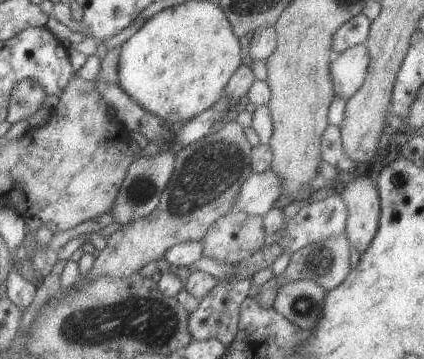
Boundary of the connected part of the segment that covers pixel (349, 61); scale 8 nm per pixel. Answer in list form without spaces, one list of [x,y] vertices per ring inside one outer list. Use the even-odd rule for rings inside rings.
[[[363,42],[331,56],[329,73],[336,97],[345,102],[364,82],[369,63],[369,50]]]

